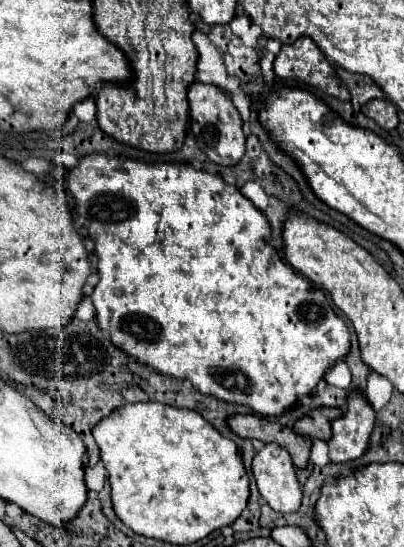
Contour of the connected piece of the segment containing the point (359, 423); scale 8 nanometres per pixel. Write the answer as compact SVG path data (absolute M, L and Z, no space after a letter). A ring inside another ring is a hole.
M353 392L347 402L347 412L331 424L333 438L327 442L329 460L339 464L363 456L369 450L373 422L375 410L359 392Z

